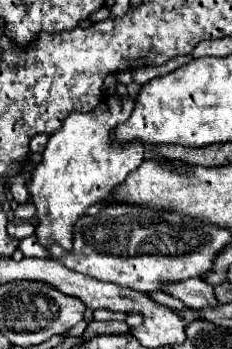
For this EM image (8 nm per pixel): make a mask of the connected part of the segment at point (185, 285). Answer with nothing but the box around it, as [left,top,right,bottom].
[162,278,216,308]

